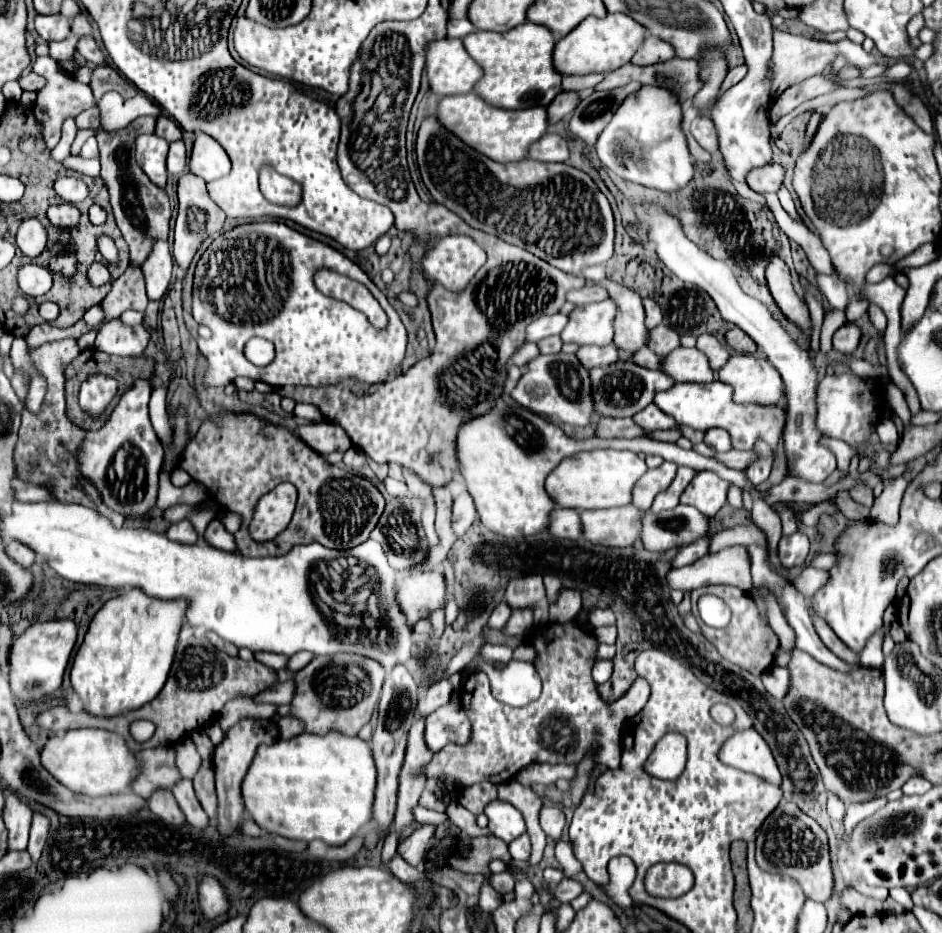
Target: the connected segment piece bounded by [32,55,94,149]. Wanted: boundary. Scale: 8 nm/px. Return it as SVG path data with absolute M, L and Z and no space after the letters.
M46 55L46 57L38 57L34 63L32 63L32 71L46 77L47 83L43 90L37 91L36 105L34 105L34 115L36 119L44 125L44 139L46 139L46 145L48 149L54 149L58 145L58 141L61 138L62 121L66 117L74 117L78 113L82 113L84 109L92 107L94 105L94 97L92 97L92 91L88 85L82 85L82 83L76 83L72 77L58 73L56 69L56 61Z

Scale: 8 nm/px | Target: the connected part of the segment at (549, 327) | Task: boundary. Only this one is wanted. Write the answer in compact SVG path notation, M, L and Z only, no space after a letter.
M562 313L540 317L528 325L528 341L540 341L550 335L560 335L566 323L568 323L568 317Z

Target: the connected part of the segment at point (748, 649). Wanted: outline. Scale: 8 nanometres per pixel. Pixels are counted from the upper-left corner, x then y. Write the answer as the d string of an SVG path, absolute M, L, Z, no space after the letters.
M710 585L702 588L695 589L691 592L691 606L692 612L695 617L699 620L699 614L697 609L698 599L706 593L712 593L712 595L718 595L721 599L729 604L730 609L732 609L732 623L730 627L726 629L716 629L712 631L710 629L710 639L712 639L712 633L716 633L716 649L718 653L728 659L730 663L736 663L740 665L742 669L754 673L754 675L762 675L764 669L768 669L772 665L772 659L774 659L774 653L778 649L778 637L774 635L772 629L764 627L762 619L760 619L760 613L758 613L758 607L754 605L754 601L750 599L748 593L740 591L738 587L732 587L732 585Z

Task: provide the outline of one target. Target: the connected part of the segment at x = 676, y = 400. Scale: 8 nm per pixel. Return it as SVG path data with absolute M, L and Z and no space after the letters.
M712 381L708 387L700 383L676 383L672 389L662 391L654 397L654 403L664 413L672 415L676 423L692 427L692 429L712 429L720 427L726 429L732 437L734 449L754 449L756 441L764 441L772 447L772 451L778 449L778 443L786 429L786 407L784 405L758 405L758 403L734 403L732 401L732 387L722 381Z

